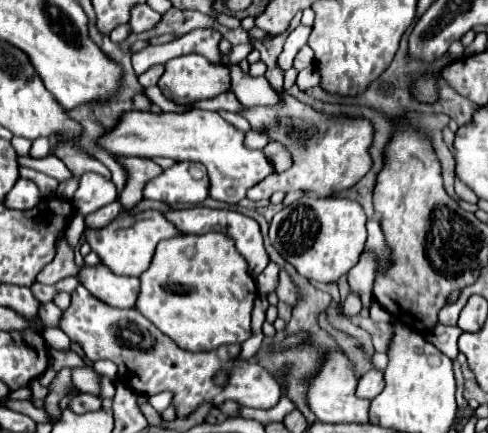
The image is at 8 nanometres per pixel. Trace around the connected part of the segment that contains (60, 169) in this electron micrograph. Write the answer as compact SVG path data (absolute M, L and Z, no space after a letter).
M49 154L47 158L41 158L41 160L31 158L31 156L21 156L21 158L19 158L19 164L21 164L21 166L27 166L27 168L33 168L33 170L37 170L37 172L43 172L43 174L47 174L47 176L53 176L53 178L57 178L59 182L69 178L69 170L67 170L65 164L63 164L61 160L57 160L57 156L53 156L53 154Z

